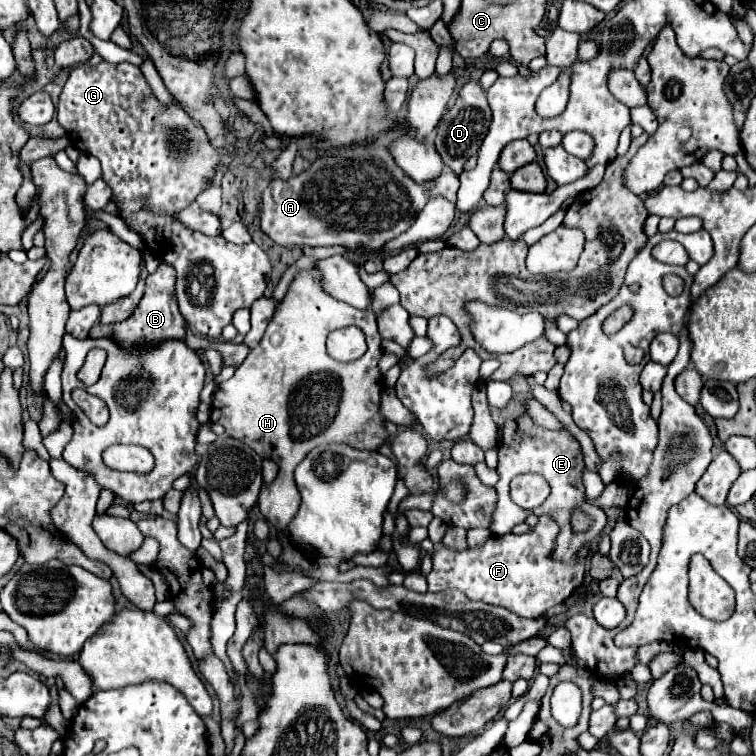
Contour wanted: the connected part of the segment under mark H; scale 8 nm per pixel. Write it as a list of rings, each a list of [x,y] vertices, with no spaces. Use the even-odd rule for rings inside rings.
[[[317,270],[299,272],[283,298],[283,302],[277,306],[273,320],[269,322],[259,346],[255,346],[243,364],[235,370],[235,374],[217,386],[217,392],[213,396],[211,414],[221,414],[219,424],[225,426],[227,436],[237,438],[251,446],[257,454],[263,458],[275,460],[279,466],[279,474],[271,484],[263,484],[259,494],[259,508],[265,520],[277,528],[285,530],[285,526],[293,520],[293,516],[299,510],[301,494],[293,480],[295,466],[317,446],[321,444],[347,444],[357,450],[377,450],[385,440],[387,432],[383,428],[383,416],[379,414],[379,400],[381,400],[381,372],[377,368],[379,358],[383,356],[381,350],[381,336],[377,330],[375,314],[373,310],[357,310],[345,302],[339,302],[331,298],[327,292],[321,290],[321,276]],[[345,326],[359,326],[367,338],[367,352],[353,360],[353,362],[337,362],[327,356],[325,340],[327,334],[345,328]]]

